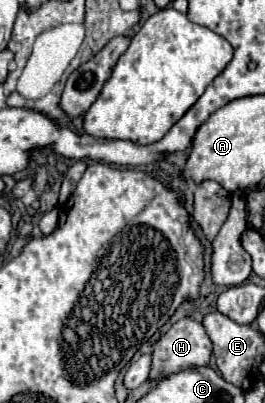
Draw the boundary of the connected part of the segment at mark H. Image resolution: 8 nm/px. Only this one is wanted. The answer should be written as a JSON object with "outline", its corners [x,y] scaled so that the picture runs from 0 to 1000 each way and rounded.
{"outline":[[[683,789],[660,799],[585,854],[570,948],[698,918],[781,908],[796,888],[796,844],[774,829],[758,799],[728,789]]]}

